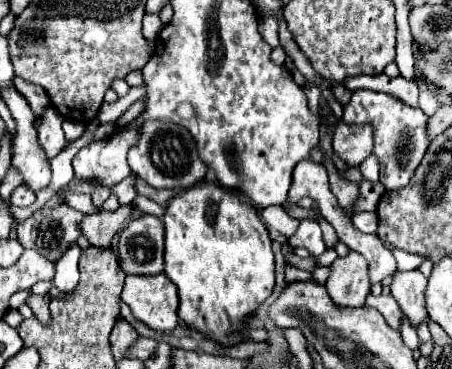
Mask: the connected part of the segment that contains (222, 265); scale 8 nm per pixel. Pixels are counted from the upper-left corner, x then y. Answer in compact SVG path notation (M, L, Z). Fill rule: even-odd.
M196 182L194 186L178 192L166 206L164 214L164 262L166 276L176 284L180 296L178 316L194 330L212 334L222 344L236 344L236 332L254 314L254 310L270 296L274 288L274 254L272 240L262 224L256 208L244 202L236 192L216 182Z

